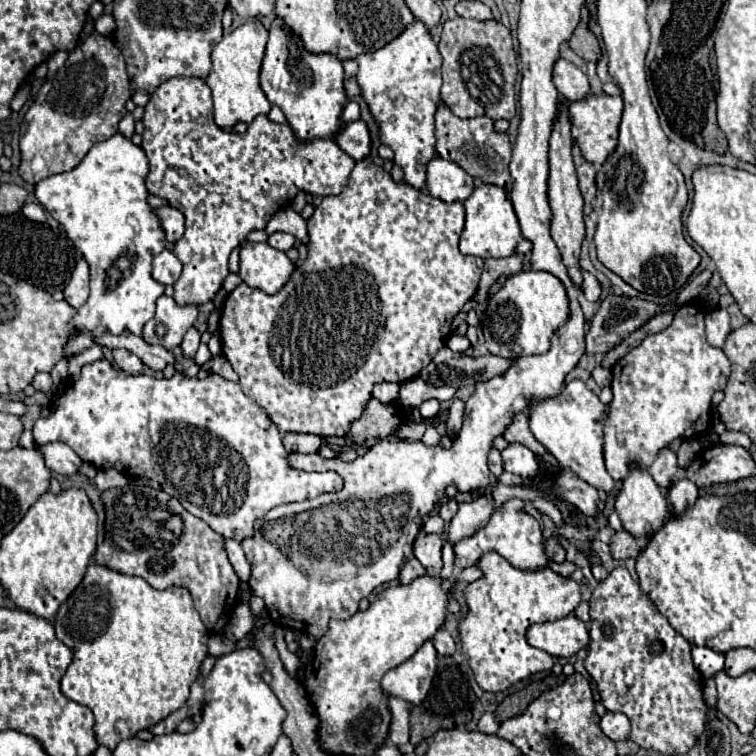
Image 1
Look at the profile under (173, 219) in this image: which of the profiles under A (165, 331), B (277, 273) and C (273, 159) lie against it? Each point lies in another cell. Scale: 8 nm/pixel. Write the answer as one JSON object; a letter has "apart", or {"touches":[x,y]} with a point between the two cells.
{"A":"apart","B":"apart","C":{"touches":[184,220]}}

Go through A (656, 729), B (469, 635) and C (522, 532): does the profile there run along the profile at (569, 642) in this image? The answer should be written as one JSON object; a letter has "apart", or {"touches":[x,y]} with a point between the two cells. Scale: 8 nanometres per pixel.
{"A":{"touches":[589,637]},"B":{"touches":[539,623]},"C":"apart"}

